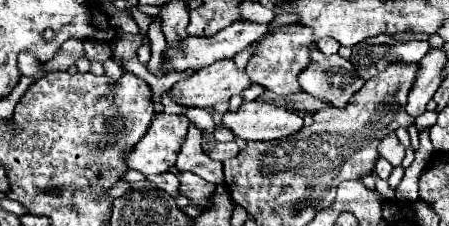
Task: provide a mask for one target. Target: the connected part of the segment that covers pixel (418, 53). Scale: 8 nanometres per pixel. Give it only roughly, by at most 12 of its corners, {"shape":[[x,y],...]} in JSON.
{"shape":[[428,41],[360,43],[352,65],[364,81],[394,61],[418,63]]}

